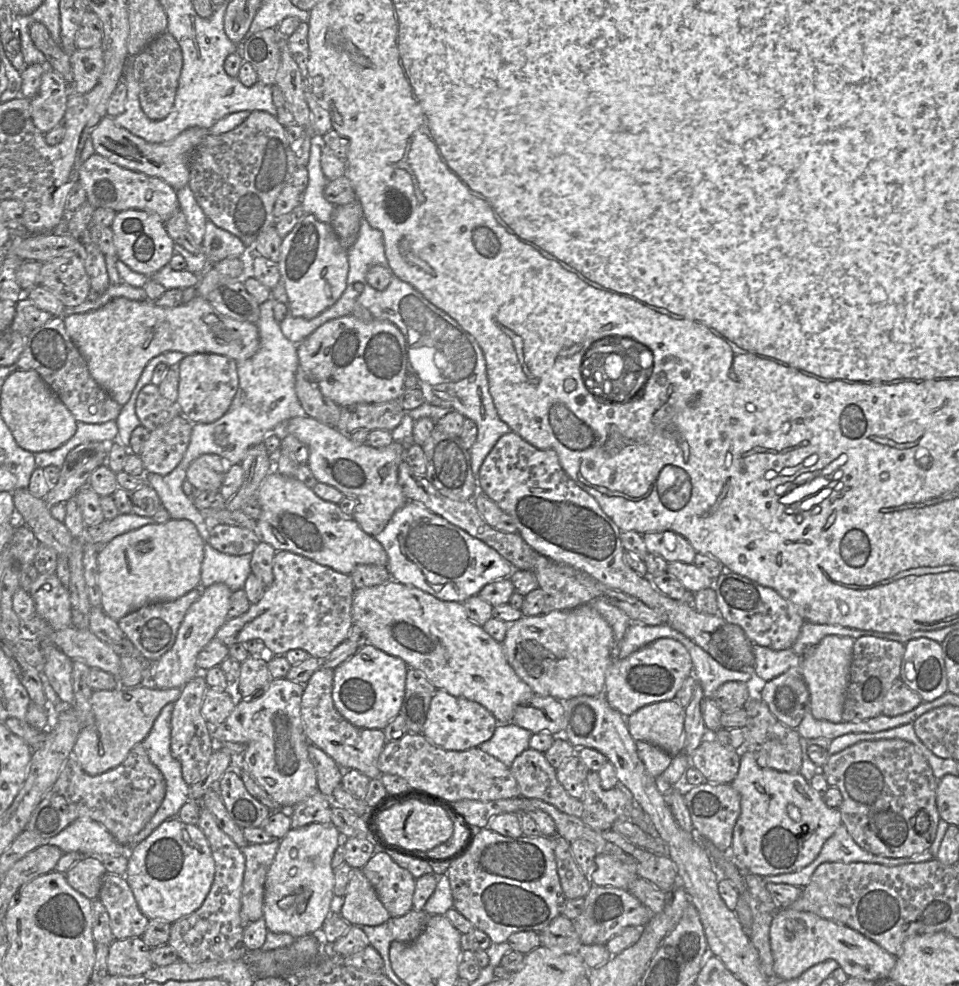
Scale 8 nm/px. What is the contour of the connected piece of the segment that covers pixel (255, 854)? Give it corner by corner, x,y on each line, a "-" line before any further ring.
272,839
262,844
249,843
241,848
245,857
241,898
243,926
263,918
266,876
279,848
280,840

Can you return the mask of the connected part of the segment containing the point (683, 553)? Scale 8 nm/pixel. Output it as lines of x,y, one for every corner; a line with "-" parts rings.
673,531
648,532
642,535
647,550
660,555
668,563
692,564
697,552
690,542

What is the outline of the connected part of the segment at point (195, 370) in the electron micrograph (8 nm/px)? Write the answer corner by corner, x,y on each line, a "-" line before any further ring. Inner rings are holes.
218,354
185,356
177,366
179,386
177,405
192,424
210,424
220,419
229,409
238,390
237,362

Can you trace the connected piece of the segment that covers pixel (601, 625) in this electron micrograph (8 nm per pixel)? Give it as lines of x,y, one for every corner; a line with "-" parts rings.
589,603
537,616
522,616
508,625
502,645
508,663
534,695
560,701
604,694
606,672
617,659
613,629

